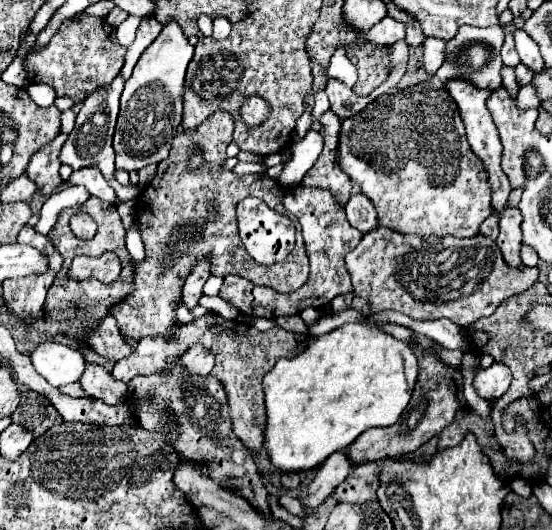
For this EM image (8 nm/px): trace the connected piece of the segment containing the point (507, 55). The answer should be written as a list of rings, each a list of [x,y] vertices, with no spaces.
[[[506,32],[504,44],[502,44],[502,64],[510,66],[510,68],[516,68],[520,64],[518,52],[514,48],[514,34],[512,32]]]

